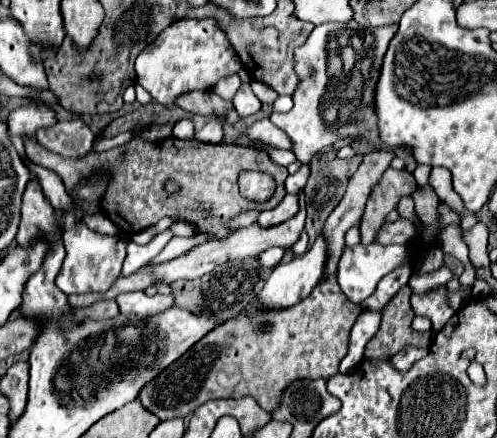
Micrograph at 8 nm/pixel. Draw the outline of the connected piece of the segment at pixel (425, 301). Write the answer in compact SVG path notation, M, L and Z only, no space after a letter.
M445 286L429 294L411 296L410 303L415 315L429 318L433 322L433 332L439 332L447 324L447 320L456 313L445 302L445 296L447 296Z

